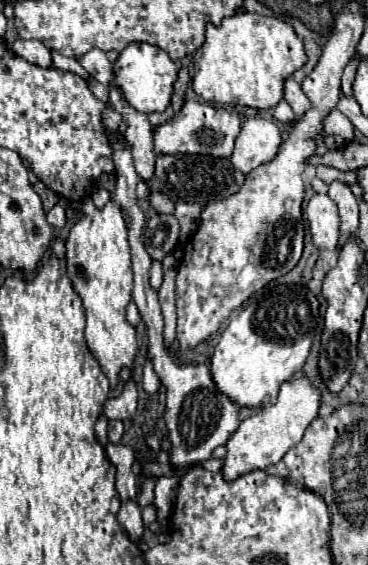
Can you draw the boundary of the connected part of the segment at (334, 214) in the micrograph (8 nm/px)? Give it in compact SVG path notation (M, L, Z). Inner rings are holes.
M314 194L306 206L306 218L316 248L338 250L338 206L328 194Z

